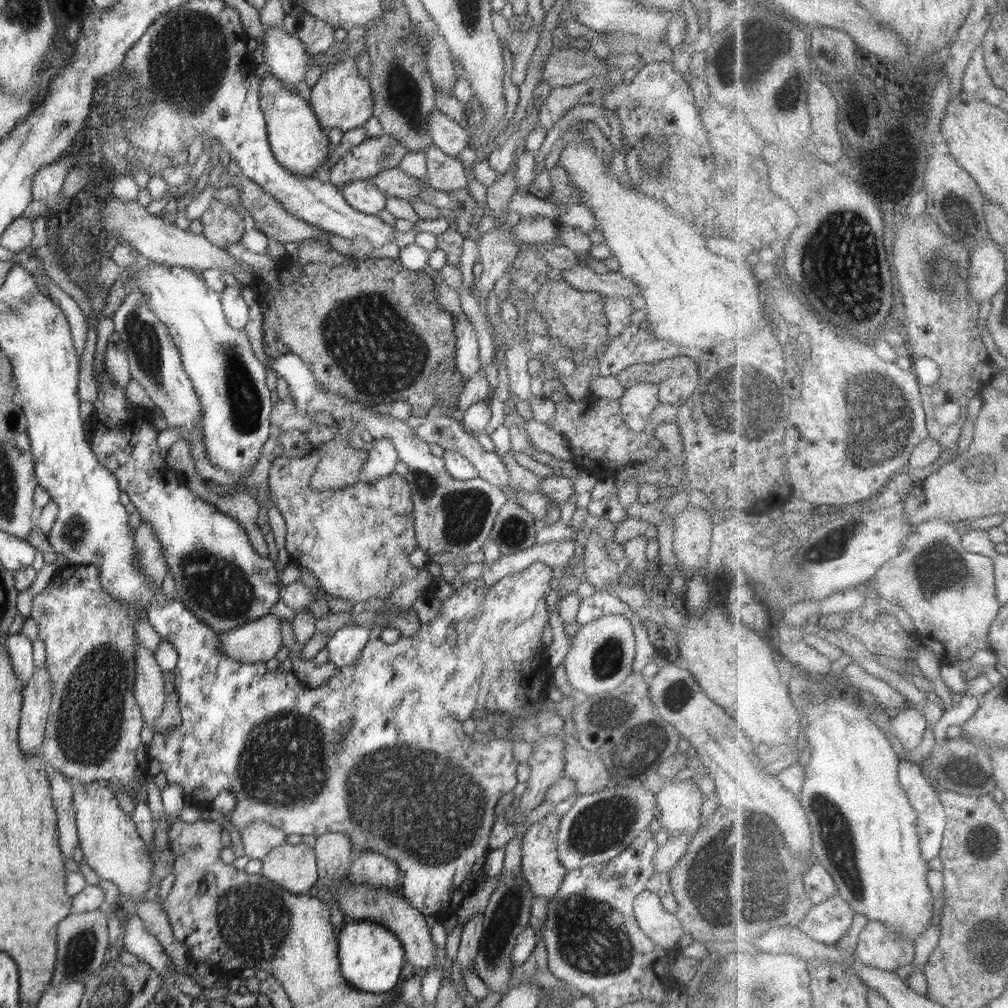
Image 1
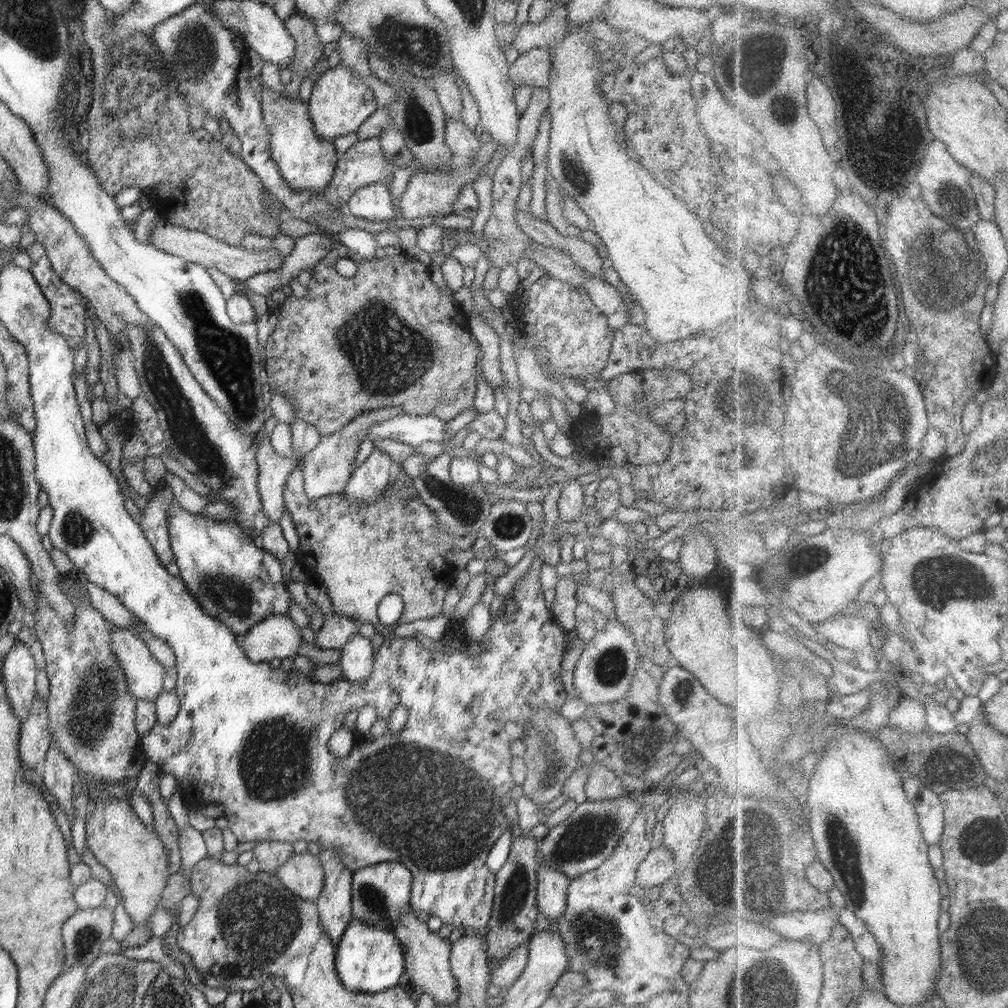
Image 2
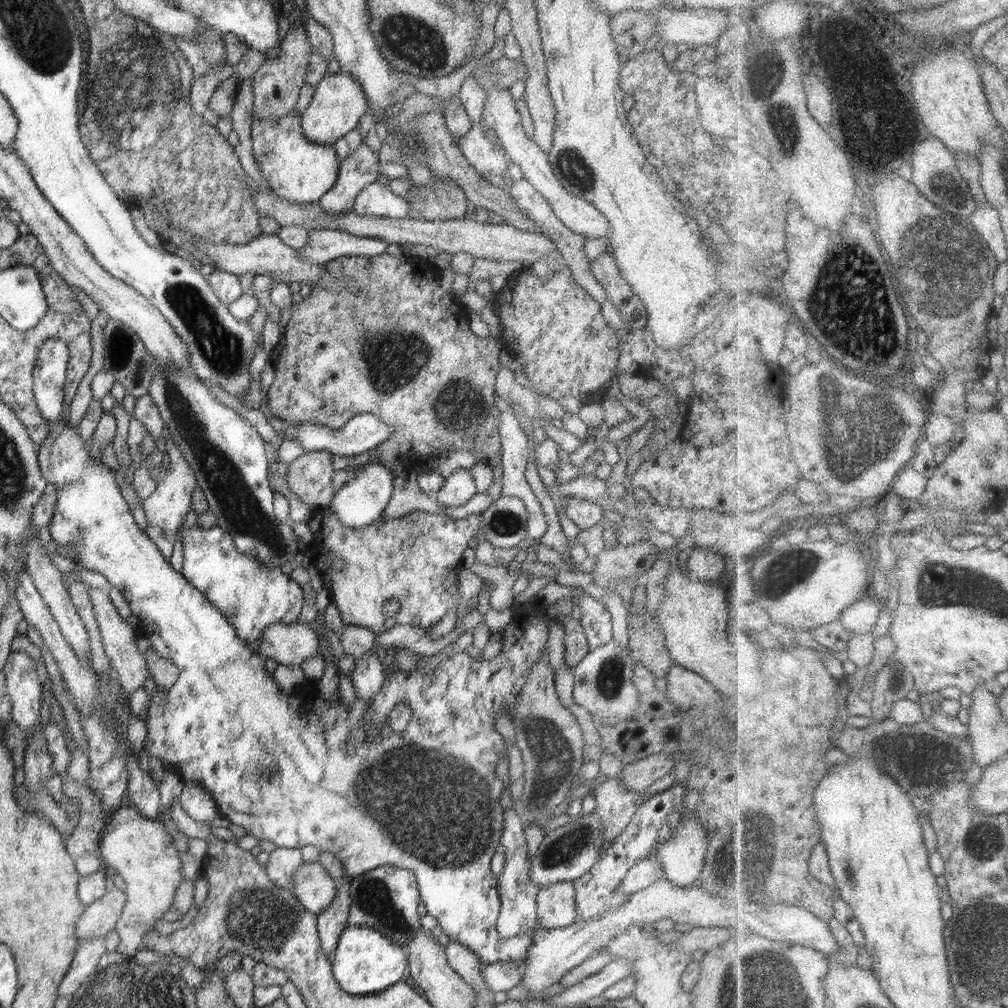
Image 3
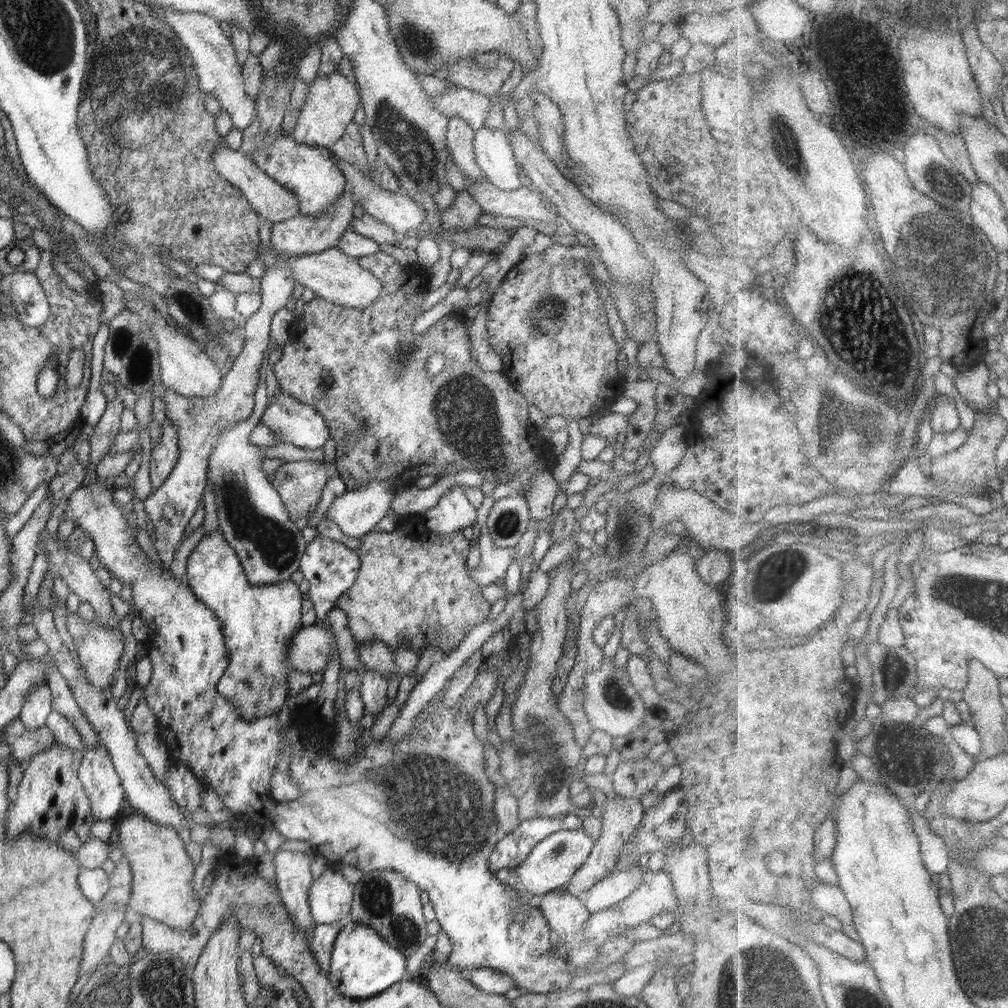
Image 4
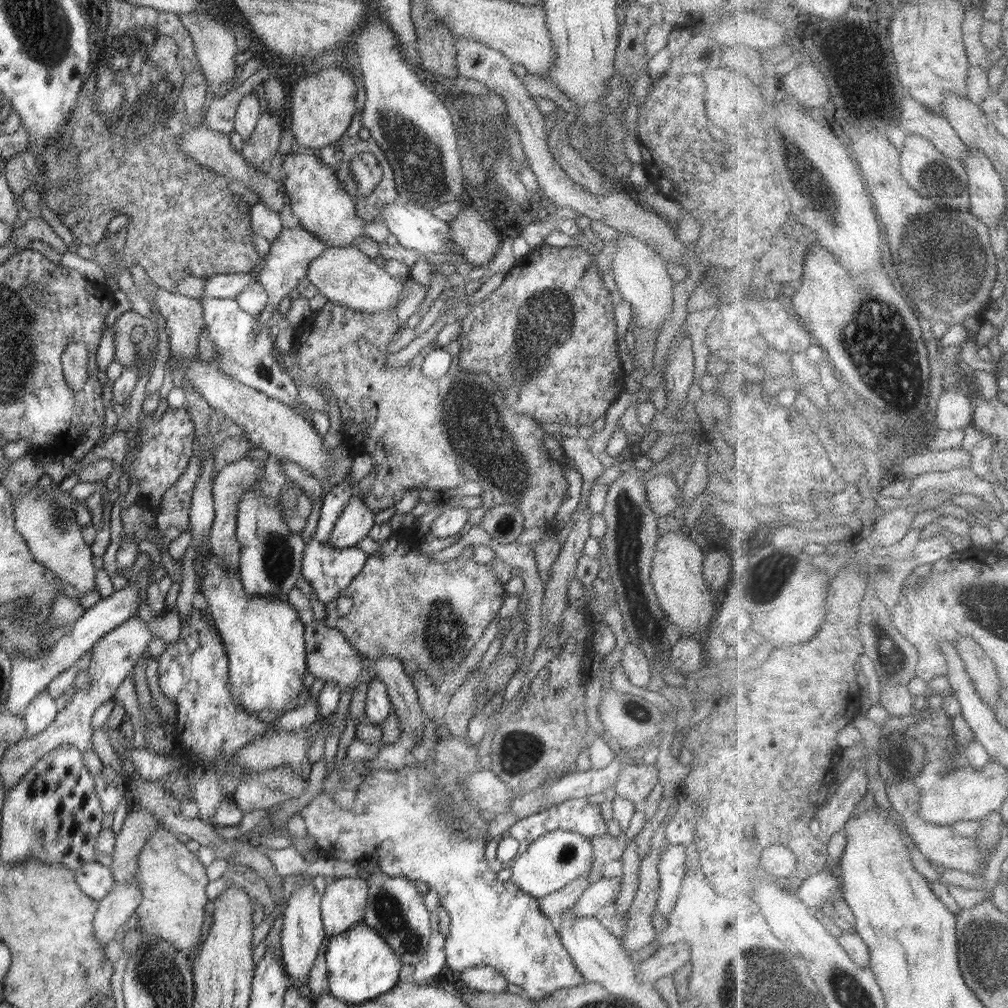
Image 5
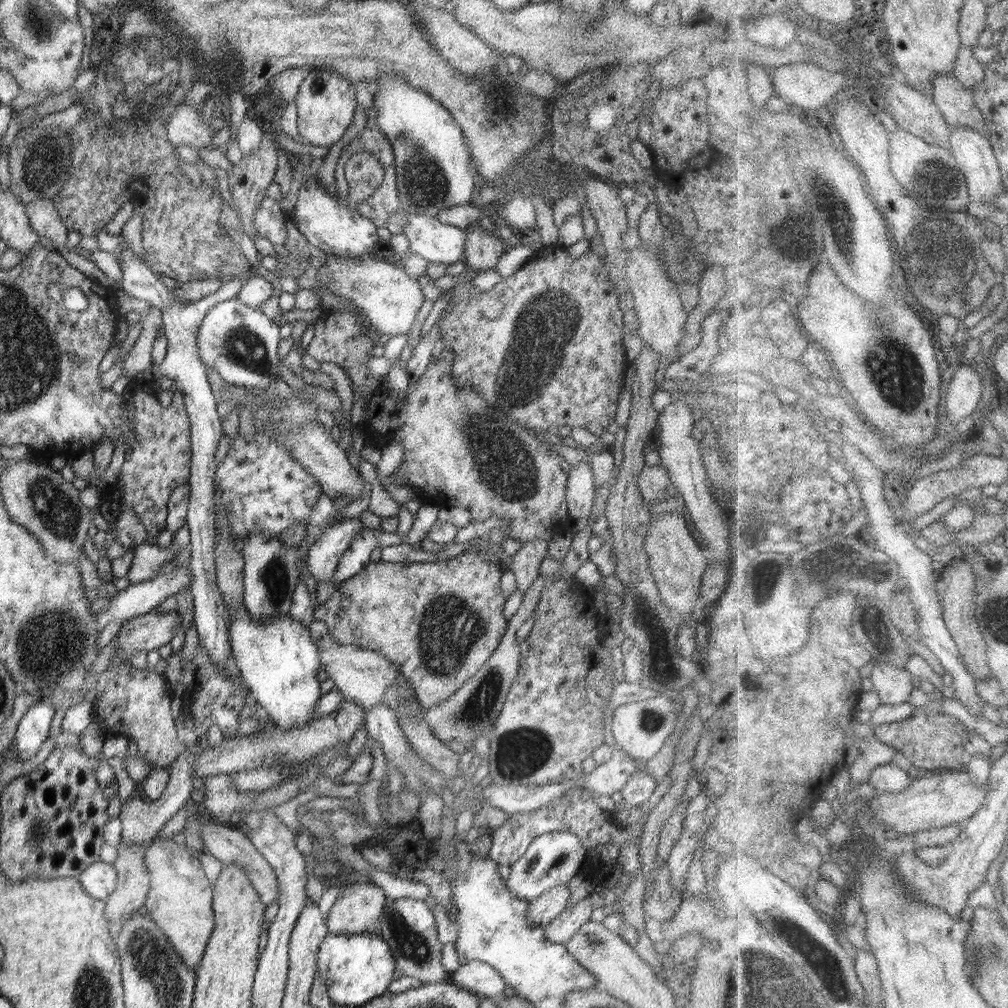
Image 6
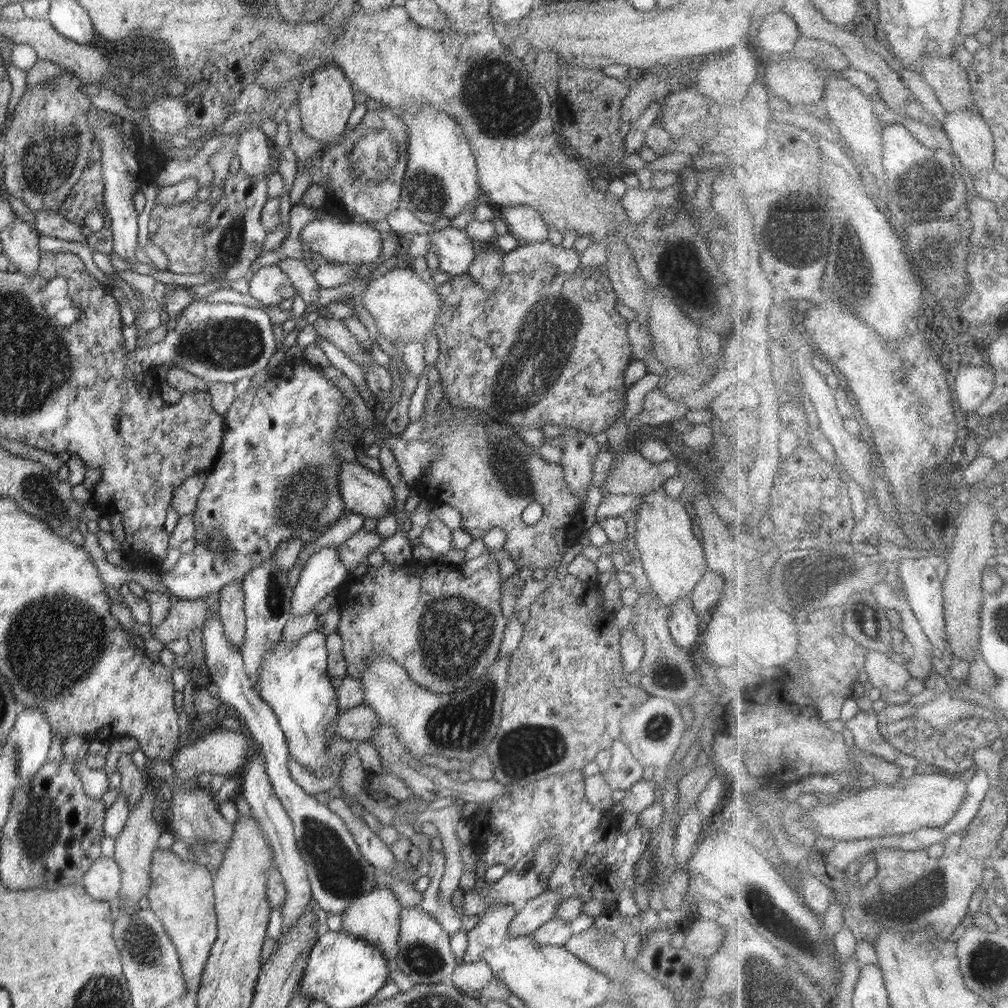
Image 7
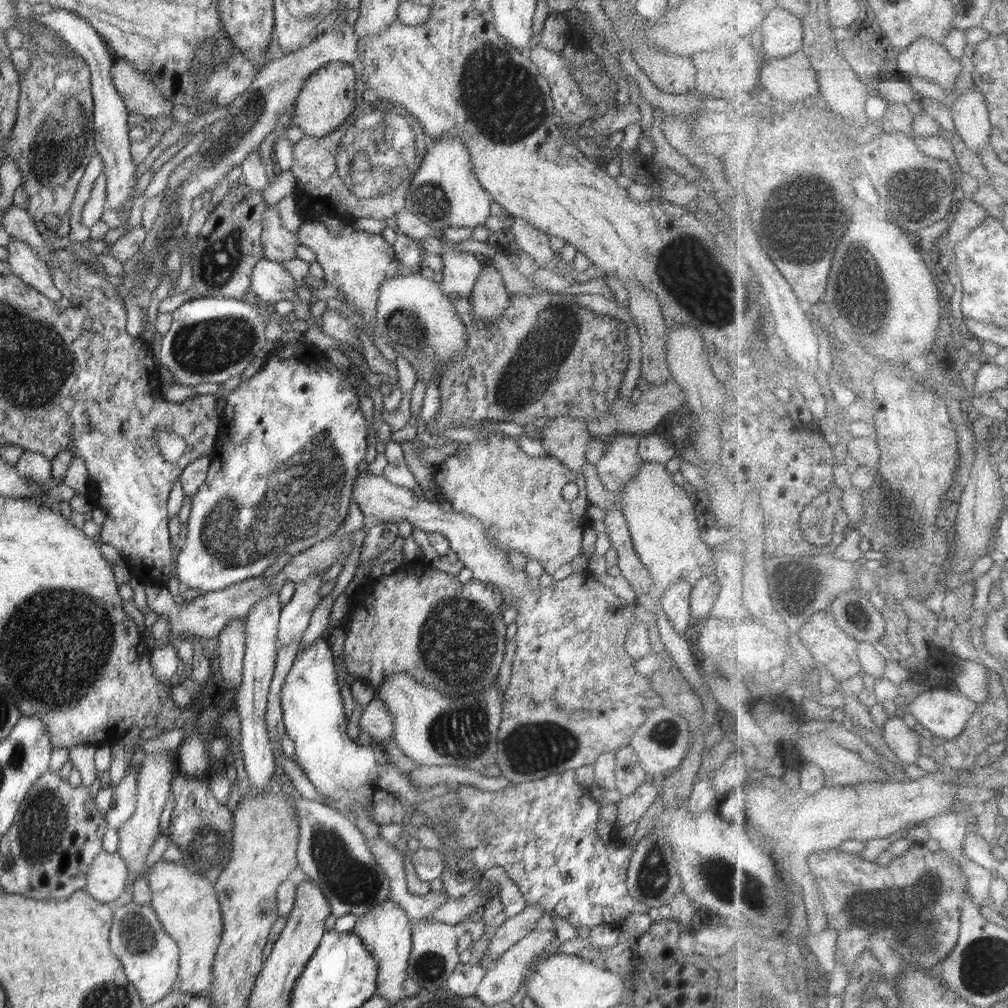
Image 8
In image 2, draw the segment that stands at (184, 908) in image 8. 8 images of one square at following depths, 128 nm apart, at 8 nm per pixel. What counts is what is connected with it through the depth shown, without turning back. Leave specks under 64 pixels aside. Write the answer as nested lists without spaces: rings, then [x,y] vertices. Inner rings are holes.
[[[127,797],[108,798],[110,802],[106,802],[105,798],[89,800],[86,845],[91,849],[96,861],[108,870],[113,883],[120,889],[122,904],[134,924],[132,931],[122,940],[121,951],[128,947],[143,946],[152,937],[150,916],[161,908],[160,896],[170,878],[168,852],[153,827],[141,823]]]

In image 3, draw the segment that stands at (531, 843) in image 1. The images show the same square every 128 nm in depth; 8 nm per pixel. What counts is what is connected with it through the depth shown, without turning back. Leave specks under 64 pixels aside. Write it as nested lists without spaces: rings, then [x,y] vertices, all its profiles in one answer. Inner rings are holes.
[[[572,881],[556,882],[536,896],[538,928],[568,927],[578,921],[575,887]]]

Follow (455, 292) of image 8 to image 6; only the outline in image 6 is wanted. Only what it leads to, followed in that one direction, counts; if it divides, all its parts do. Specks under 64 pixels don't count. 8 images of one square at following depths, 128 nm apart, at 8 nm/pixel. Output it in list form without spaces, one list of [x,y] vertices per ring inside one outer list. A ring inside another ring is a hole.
[[[406,214],[406,228],[403,236],[409,240],[408,252],[420,254],[427,262],[438,264],[454,264],[464,258],[464,244],[466,244],[466,231],[456,226],[450,226],[440,222],[436,217],[424,216],[424,214]]]

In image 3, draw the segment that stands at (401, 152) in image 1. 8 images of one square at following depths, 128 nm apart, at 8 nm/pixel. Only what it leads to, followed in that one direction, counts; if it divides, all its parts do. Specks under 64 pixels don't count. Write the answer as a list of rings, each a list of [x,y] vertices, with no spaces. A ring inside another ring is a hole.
[[[363,143],[340,162],[334,188],[328,190],[317,204],[328,216],[352,212],[356,195],[366,185],[377,182],[382,165],[379,154]]]

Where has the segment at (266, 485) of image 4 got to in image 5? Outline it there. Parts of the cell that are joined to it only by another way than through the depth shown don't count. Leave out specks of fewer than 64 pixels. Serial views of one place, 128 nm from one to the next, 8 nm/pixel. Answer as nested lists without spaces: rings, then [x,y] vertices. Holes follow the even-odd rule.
[[[246,488],[242,492],[238,502],[238,514],[236,516],[236,539],[240,543],[240,580],[248,596],[278,596],[286,600],[288,592],[296,589],[296,580],[301,575],[301,560],[305,548],[301,533],[290,533],[286,526],[286,514],[281,506],[272,506],[260,492]]]

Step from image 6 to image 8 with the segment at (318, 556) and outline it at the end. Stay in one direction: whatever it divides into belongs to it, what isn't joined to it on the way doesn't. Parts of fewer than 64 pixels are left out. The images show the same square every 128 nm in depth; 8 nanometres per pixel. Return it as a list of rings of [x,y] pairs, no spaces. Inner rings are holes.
[[[324,570],[318,576],[308,576],[302,584],[297,585],[291,602],[281,608],[278,647],[290,644],[294,640],[301,640],[314,608],[322,600],[319,589],[326,583],[322,573]]]

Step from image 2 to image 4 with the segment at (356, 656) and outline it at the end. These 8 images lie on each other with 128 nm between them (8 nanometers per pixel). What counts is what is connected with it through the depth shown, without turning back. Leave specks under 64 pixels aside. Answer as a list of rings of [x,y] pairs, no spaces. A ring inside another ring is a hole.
[[[376,670],[362,672],[359,678],[359,691],[365,706],[365,712],[378,714],[389,704],[386,697],[388,681]]]

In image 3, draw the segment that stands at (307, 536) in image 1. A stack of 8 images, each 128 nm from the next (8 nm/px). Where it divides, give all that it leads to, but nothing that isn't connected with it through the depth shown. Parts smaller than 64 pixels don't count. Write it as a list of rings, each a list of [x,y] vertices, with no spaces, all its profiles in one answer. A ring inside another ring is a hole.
[[[324,507],[323,512],[316,512],[316,508],[312,508],[312,516],[308,518],[306,524],[314,532],[314,538],[308,549],[309,552],[313,552],[313,556],[320,553],[332,555],[336,552],[344,561],[340,568],[330,568],[330,579],[332,579],[330,589],[332,589],[333,604],[338,608],[346,624],[364,626],[373,633],[386,632],[396,624],[420,626],[428,631],[428,628],[438,624],[450,610],[458,614],[460,606],[458,575],[464,568],[462,554],[468,548],[470,538],[478,536],[481,520],[483,520],[481,514],[454,520],[440,513],[426,514],[422,511],[422,514],[408,513],[400,518],[380,516],[368,526],[350,528],[342,524],[332,508]],[[386,600],[398,600],[399,610],[392,617],[386,617],[384,613]]]

